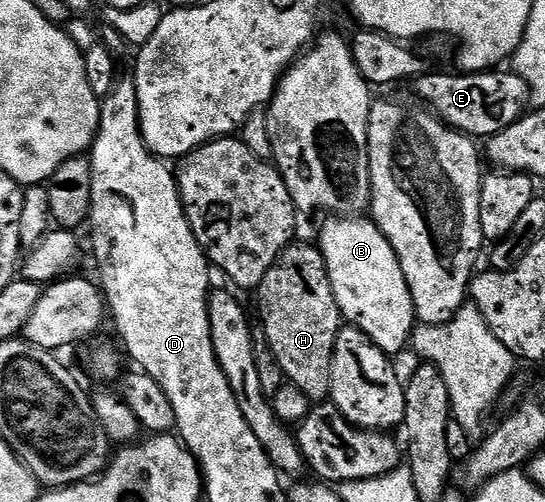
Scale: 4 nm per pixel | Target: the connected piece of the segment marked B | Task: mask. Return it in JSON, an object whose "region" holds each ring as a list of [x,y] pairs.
{"region":[[[331,215],[324,221],[327,222],[319,229],[317,248],[323,252],[342,320],[361,330],[383,353],[396,355],[403,348],[406,350],[417,318],[401,263],[389,239],[385,239],[371,219],[344,219]]]}

